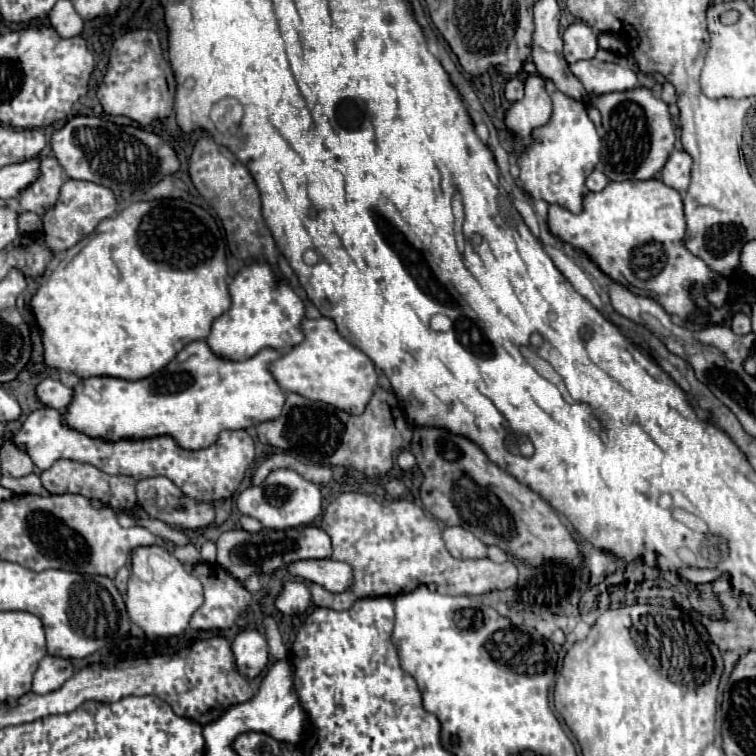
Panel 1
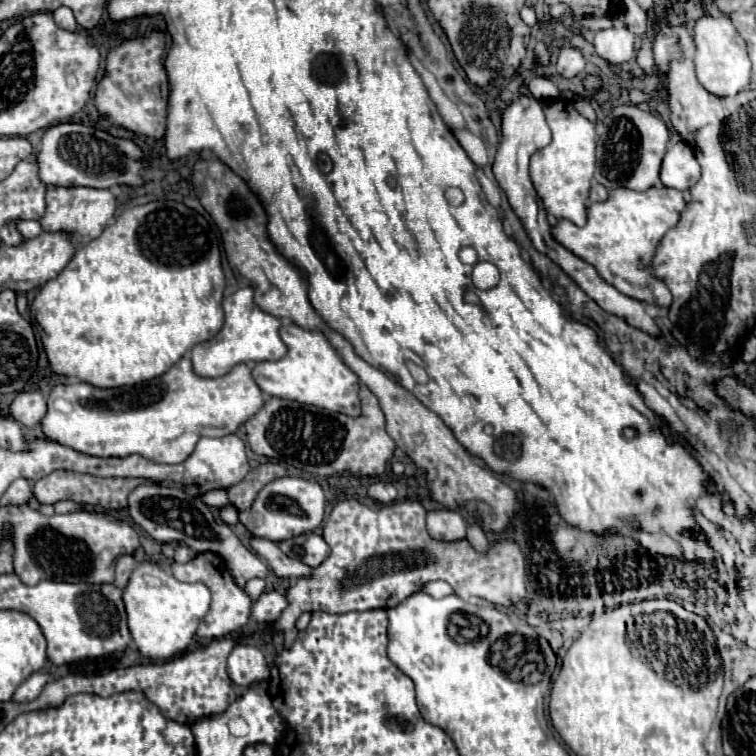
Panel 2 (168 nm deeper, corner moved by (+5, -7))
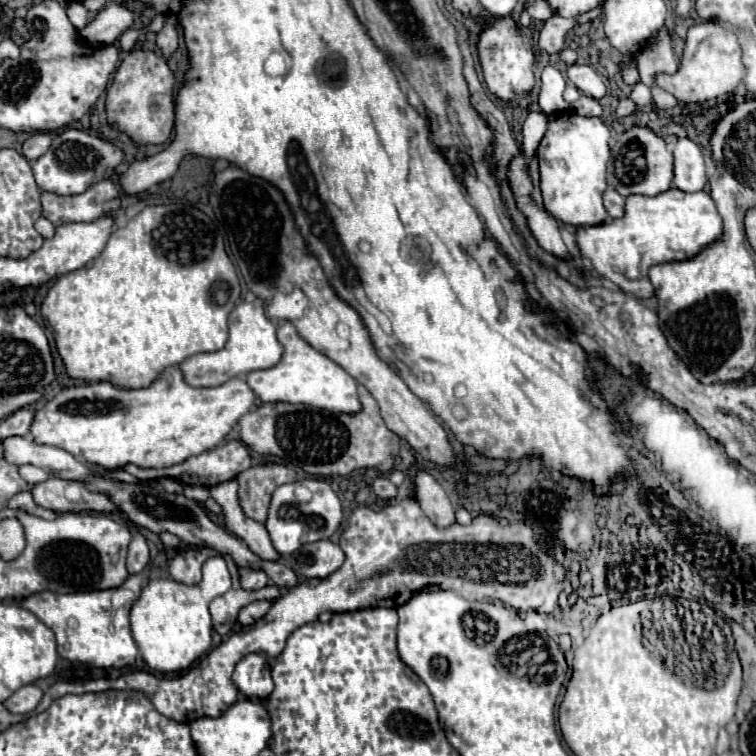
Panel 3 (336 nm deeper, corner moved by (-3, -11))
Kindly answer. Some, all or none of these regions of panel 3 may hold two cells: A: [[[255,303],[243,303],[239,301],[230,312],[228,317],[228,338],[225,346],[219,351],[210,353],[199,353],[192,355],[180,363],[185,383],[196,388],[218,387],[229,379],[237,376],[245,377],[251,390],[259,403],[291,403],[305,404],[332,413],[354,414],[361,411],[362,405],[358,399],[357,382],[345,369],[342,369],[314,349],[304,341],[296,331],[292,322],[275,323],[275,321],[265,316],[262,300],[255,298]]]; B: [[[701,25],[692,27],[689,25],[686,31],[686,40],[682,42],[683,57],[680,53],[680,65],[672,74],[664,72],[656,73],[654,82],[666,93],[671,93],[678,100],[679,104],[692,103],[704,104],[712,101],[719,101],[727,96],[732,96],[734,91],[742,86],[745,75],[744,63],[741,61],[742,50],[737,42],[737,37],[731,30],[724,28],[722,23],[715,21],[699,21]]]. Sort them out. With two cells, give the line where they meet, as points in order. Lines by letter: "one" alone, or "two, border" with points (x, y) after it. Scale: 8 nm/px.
A: two, border (277, 323), (275, 334), (282, 347), (280, 358), (273, 366), (251, 370), (244, 376)
B: one

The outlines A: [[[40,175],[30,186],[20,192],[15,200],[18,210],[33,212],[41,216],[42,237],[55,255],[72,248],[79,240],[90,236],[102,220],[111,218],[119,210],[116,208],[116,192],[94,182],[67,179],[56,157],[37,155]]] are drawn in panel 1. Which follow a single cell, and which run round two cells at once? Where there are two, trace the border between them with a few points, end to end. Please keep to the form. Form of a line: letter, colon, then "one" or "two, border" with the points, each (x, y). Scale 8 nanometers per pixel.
A: two, border (66, 178), (59, 187), (57, 200), (41, 216)

